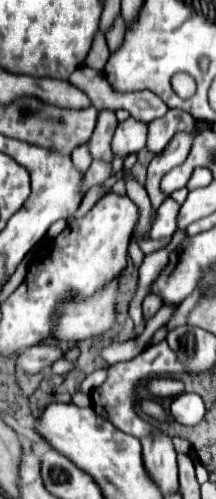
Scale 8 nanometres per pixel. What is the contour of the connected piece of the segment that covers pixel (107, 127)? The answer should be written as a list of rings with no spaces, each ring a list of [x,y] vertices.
[[[101,110],[99,112],[95,132],[93,132],[91,140],[87,142],[93,158],[103,158],[103,160],[109,160],[109,162],[113,160],[113,154],[111,154],[111,138],[113,138],[113,132],[115,132],[115,126],[117,124],[119,122],[117,122],[113,110]]]

